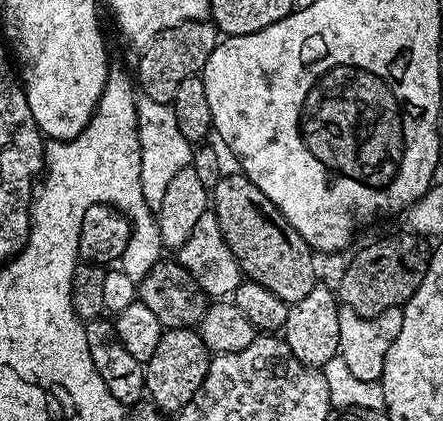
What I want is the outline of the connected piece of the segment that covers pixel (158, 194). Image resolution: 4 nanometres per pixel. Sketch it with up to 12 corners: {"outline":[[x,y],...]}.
{"outline":[[140,94],[141,187],[158,210],[192,144],[171,105]]}

